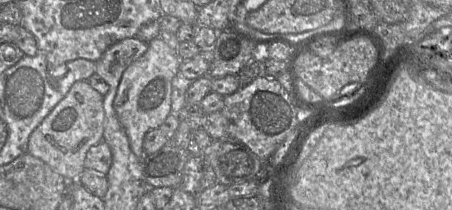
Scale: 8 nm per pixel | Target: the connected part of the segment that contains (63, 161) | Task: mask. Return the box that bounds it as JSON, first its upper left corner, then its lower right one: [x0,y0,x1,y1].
[28,81,104,182]

